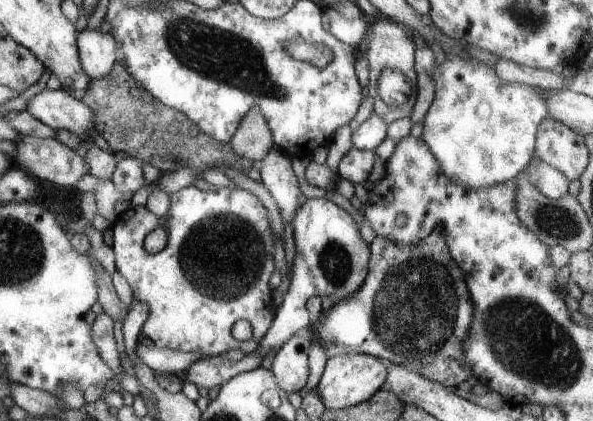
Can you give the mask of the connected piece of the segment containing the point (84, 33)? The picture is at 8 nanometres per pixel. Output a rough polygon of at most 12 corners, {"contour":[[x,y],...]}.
{"contour":[[86,26],[77,34],[81,64],[91,80],[117,61],[111,31]]}

